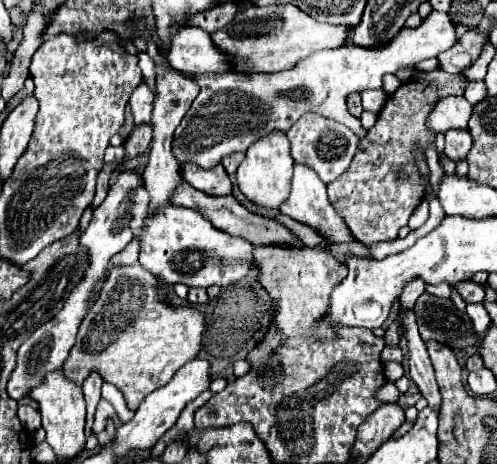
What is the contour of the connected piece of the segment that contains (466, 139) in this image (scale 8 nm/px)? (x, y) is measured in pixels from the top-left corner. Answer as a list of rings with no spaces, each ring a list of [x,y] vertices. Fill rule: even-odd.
[[[449,130],[445,134],[445,154],[453,162],[465,160],[471,150],[471,136],[467,130]]]

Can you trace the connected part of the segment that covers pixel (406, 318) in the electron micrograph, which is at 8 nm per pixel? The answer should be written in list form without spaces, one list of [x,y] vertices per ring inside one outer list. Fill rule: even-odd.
[[[409,310],[403,314],[403,330],[405,330],[405,338],[409,342],[409,378],[419,386],[421,394],[427,398],[429,406],[433,410],[437,410],[439,414],[439,408],[441,408],[441,394],[439,394],[439,386],[437,386],[437,380],[435,380],[435,372],[433,372],[433,366],[431,366],[431,360],[429,360],[429,354],[427,354],[427,348],[425,348],[425,342],[421,340],[419,332],[417,332],[417,324],[415,324],[415,314]]]

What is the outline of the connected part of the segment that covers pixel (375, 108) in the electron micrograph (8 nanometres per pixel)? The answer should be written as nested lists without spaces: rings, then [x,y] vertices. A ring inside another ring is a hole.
[[[365,90],[365,92],[361,92],[361,96],[363,96],[363,108],[365,110],[375,112],[375,114],[381,112],[381,108],[385,104],[385,92],[381,92],[381,90]]]

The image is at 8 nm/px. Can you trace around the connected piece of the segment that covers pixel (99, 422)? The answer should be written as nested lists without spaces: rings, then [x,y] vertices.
[[[101,398],[101,402],[99,402],[99,406],[97,406],[97,412],[95,412],[95,422],[93,422],[93,432],[95,434],[99,434],[99,432],[103,432],[105,430],[105,424],[107,424],[107,420],[113,420],[115,422],[115,428],[119,428],[123,422],[119,420],[119,416],[117,416],[117,412],[113,410],[113,406],[105,400],[105,398]]]

